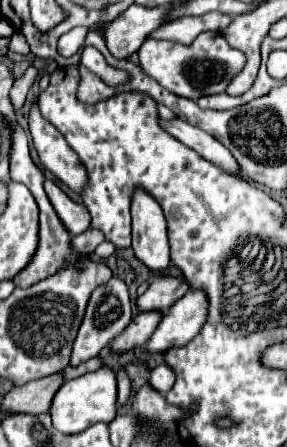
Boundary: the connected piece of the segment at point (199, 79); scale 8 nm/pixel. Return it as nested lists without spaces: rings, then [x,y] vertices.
[[[204,32],[190,46],[182,46],[182,44],[170,42],[170,40],[148,38],[142,44],[142,48],[138,50],[138,56],[140,56],[140,68],[150,78],[154,78],[166,90],[170,90],[178,96],[190,98],[190,100],[226,92],[226,86],[246,66],[246,56],[240,50],[230,48],[228,42],[218,32]]]

